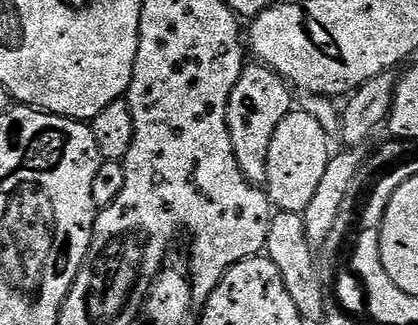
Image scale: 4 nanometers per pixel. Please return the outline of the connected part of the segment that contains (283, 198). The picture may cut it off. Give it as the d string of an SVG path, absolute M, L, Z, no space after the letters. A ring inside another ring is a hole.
M293 110L286 118L282 118L282 123L278 125L278 130L274 130L274 138L270 141L270 158L266 158L264 184L273 209L303 214L306 206L310 206L326 174L330 159L328 144L330 137L326 130L322 130L318 118L310 118L310 114L302 110Z

